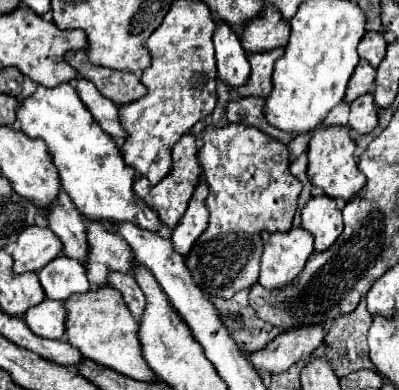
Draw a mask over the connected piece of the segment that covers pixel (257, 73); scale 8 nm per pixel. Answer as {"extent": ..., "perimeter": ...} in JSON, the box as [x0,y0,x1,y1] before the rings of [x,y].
{"extent":[235,49,281,97],"perimeter":[[[271,49],[271,51],[263,51],[263,53],[253,53],[249,55],[249,63],[251,63],[251,75],[247,79],[245,85],[235,87],[235,91],[241,97],[249,97],[249,95],[257,95],[257,97],[265,97],[271,91],[271,73],[273,73],[273,63],[281,57],[281,49]]]}

